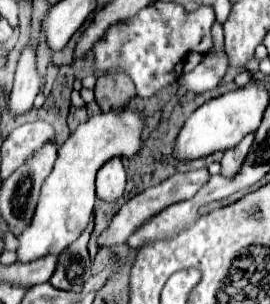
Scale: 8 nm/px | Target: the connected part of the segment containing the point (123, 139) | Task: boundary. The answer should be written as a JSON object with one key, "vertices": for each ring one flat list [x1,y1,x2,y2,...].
{"vertices":[[130,105,118,107,116,111,92,115,88,121,78,125,78,129,66,139,66,143,58,147,58,159,42,187,36,215,30,227,18,237,18,261,40,259,56,251,62,253,70,243,80,237,80,233,90,223,92,207,96,203,94,179,98,169,114,157,132,159,142,147,142,127,144,115,140,111,130,109]]}

